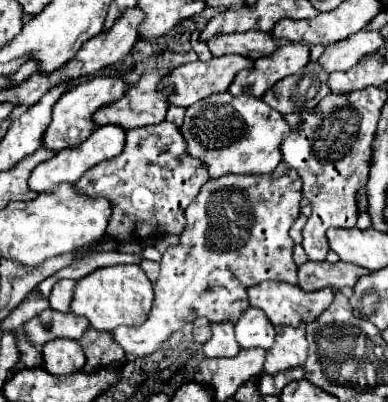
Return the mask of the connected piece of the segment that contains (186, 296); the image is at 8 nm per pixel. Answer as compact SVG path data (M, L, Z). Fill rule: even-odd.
M279 164L279 170L261 176L223 176L217 180L209 180L203 184L197 198L185 210L185 230L181 232L181 242L171 246L161 258L161 272L155 282L155 300L149 312L149 318L139 328L119 326L113 330L115 342L135 358L149 356L159 350L161 342L165 342L173 332L177 332L187 322L193 322L197 316L209 318L211 324L231 322L235 324L239 316L249 308L247 288L259 284L263 280L281 280L289 284L297 284L297 266L291 258L293 238L289 236L289 228L293 220L299 216L299 200L301 200L301 178L287 164Z

